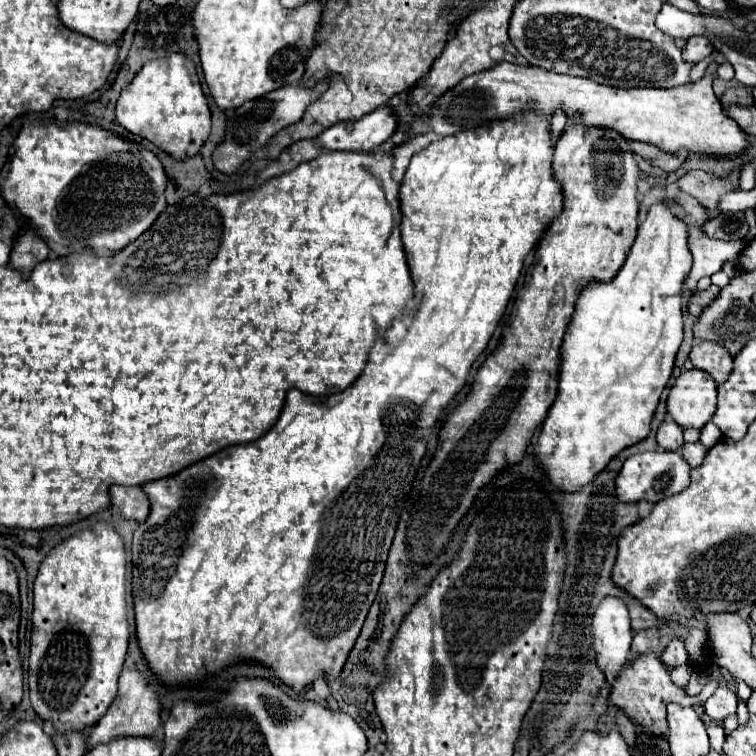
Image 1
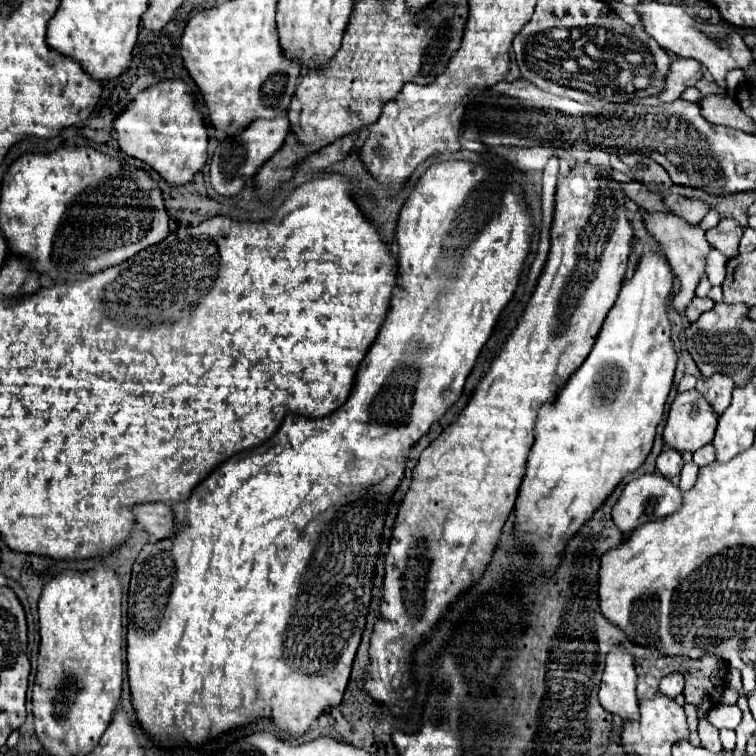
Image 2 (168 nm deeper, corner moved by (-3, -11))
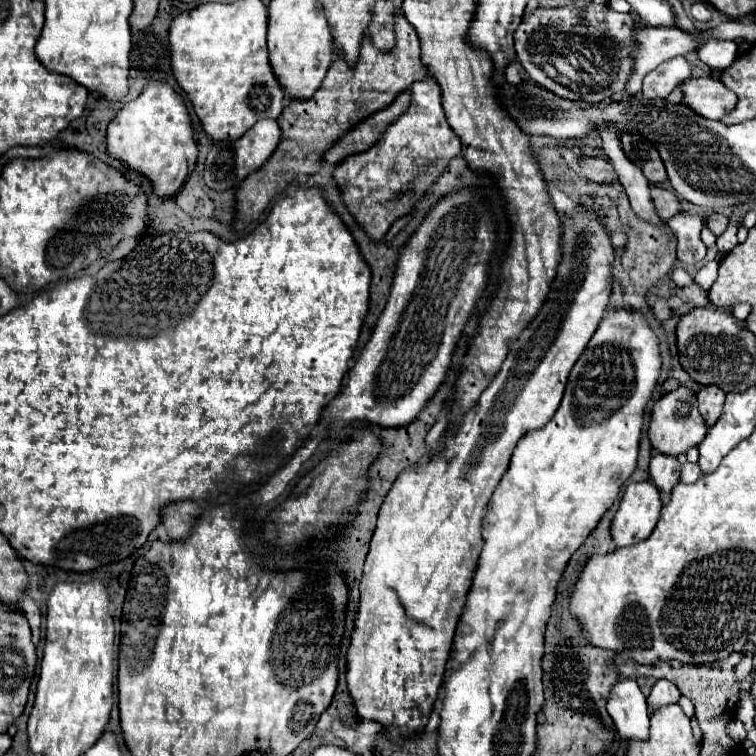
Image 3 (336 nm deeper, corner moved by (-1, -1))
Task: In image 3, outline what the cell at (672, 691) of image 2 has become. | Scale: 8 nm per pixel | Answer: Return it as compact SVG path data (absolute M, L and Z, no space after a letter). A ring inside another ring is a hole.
M659 679L653 685L651 695L647 697L647 703L649 703L651 709L657 709L657 707L667 705L667 703L677 703L679 697L681 697L681 693L679 693L679 689L673 683L669 683L667 679Z

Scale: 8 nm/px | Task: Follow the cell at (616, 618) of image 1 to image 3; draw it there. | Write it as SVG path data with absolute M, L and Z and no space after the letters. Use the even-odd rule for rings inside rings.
M619 679L619 683L615 683L611 687L611 693L607 697L607 713L615 721L615 727L617 727L617 731L619 731L619 735L621 735L623 741L647 739L649 737L649 711L647 711L647 701L645 701L645 695L641 693L639 685L633 679Z

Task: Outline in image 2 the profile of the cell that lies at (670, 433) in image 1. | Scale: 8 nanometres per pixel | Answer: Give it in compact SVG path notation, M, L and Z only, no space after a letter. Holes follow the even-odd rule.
M665 447L663 453L657 457L657 471L667 479L675 479L675 477L679 477L681 469L683 469L681 453Z

